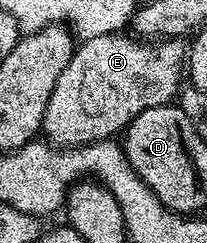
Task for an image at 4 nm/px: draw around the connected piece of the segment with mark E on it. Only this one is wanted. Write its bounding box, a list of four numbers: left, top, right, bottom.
[42,33,186,148]

